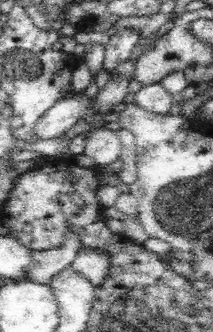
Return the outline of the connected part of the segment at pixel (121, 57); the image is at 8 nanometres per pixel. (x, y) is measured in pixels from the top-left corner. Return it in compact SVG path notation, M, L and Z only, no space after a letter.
M125 27L119 28L111 35L105 46L103 69L111 73L119 64L129 60L131 50L137 46L141 38L139 34L139 29Z

